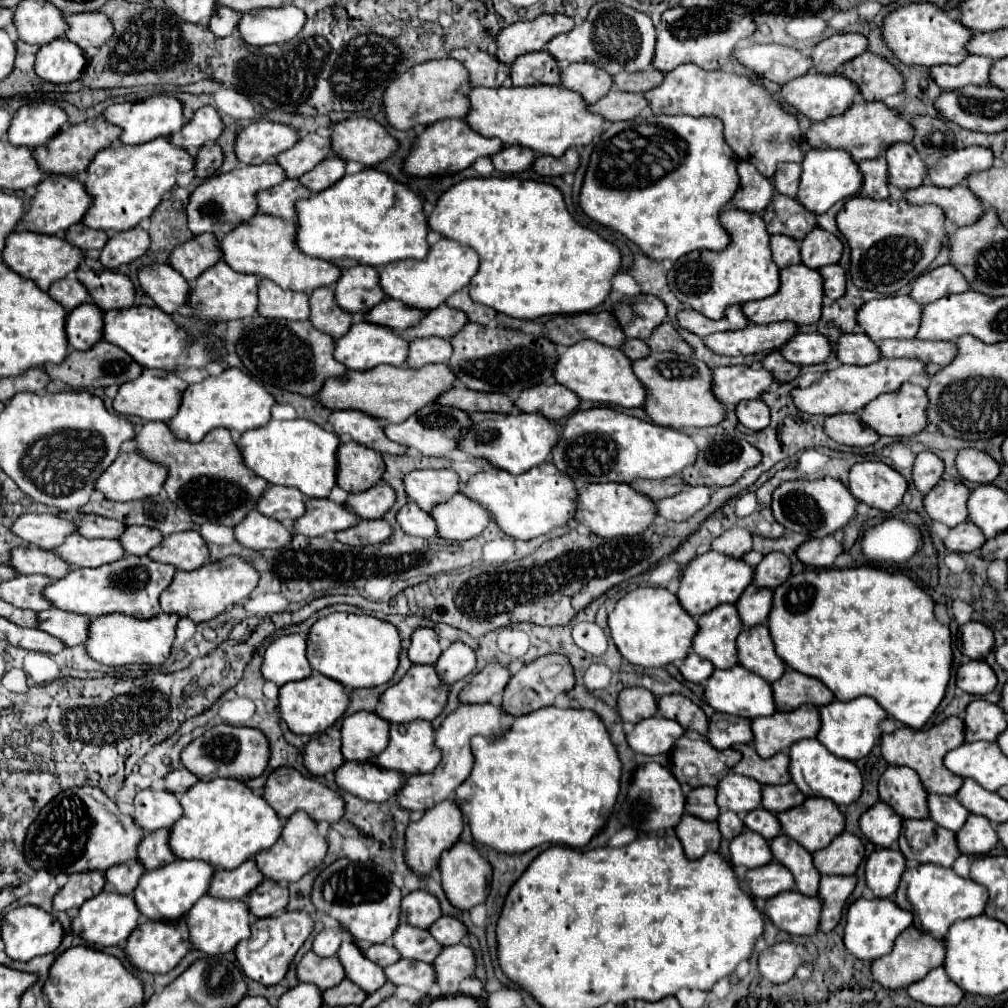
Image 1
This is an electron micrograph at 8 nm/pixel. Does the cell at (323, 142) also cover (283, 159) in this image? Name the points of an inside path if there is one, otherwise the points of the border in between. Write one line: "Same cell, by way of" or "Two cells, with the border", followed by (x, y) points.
Same cell, by way of (307, 141)

